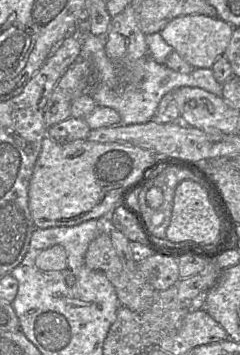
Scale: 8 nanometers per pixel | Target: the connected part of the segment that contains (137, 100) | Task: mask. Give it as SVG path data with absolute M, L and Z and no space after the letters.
M90 31L82 33L79 37L81 50L78 58L90 61L99 74L99 85L91 95L98 106L108 107L116 110L121 122L119 125L142 124L151 121L156 114L158 105L164 95L173 90L187 86L202 88L212 94L222 97L222 85L214 77L213 71L209 69L194 69L191 73L178 73L164 64L159 64L149 55L144 63L144 77L138 85L123 85L123 69L113 63L106 55L105 45L107 36L95 36Z

